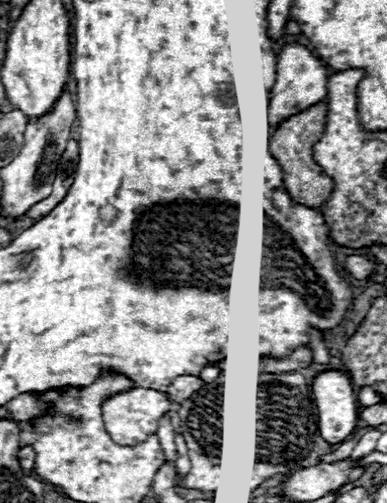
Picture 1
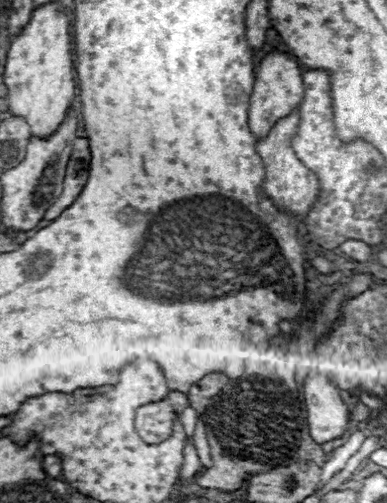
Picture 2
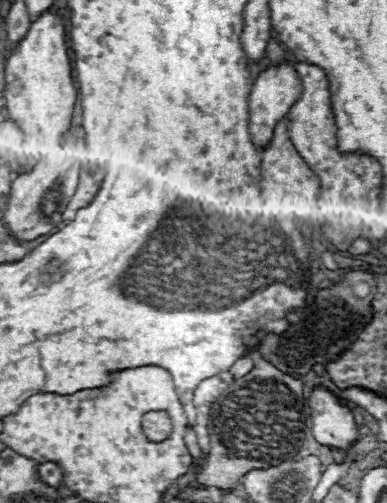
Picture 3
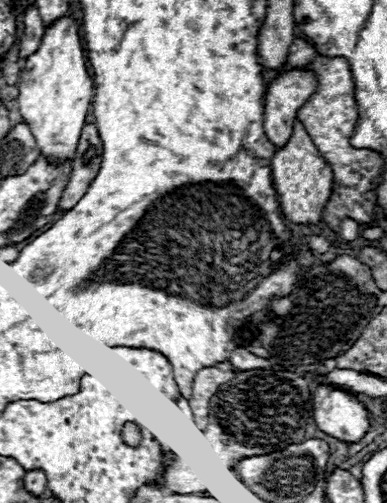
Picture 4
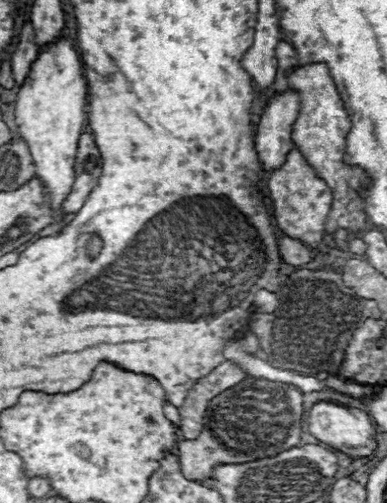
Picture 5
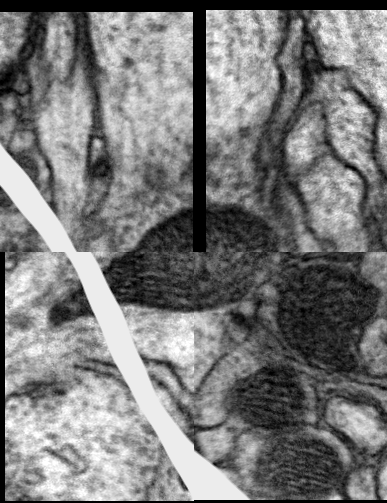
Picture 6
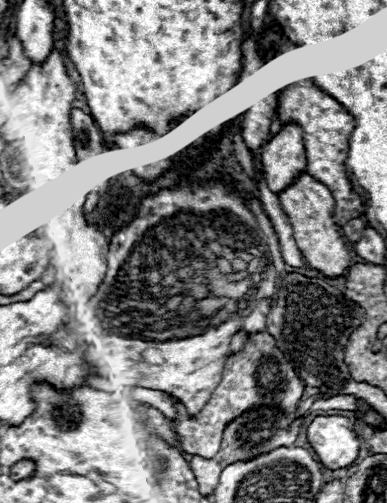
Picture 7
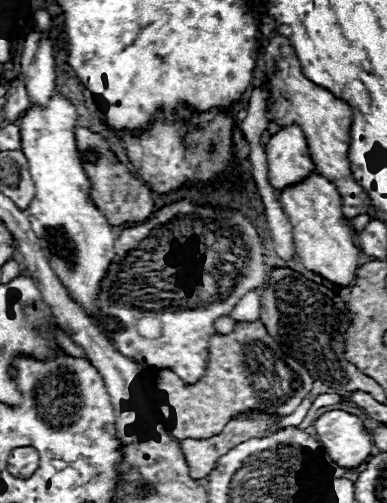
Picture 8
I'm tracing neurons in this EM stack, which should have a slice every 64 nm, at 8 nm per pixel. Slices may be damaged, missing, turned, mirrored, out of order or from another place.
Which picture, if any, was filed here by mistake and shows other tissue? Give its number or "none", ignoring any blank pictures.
none

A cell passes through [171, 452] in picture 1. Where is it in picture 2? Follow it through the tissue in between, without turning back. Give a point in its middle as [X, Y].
[189, 418]

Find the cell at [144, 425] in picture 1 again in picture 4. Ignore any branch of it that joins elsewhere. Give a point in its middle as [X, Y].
[131, 435]

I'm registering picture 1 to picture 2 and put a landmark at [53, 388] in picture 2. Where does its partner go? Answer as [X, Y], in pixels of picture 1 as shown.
[22, 388]

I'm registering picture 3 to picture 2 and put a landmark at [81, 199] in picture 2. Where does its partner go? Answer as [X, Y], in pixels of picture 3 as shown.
[95, 200]

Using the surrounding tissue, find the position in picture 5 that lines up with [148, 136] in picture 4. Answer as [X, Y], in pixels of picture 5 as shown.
[146, 150]

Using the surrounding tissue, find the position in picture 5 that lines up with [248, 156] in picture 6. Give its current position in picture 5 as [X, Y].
[227, 153]

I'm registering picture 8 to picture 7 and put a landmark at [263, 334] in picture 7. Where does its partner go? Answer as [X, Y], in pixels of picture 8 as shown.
[256, 333]

